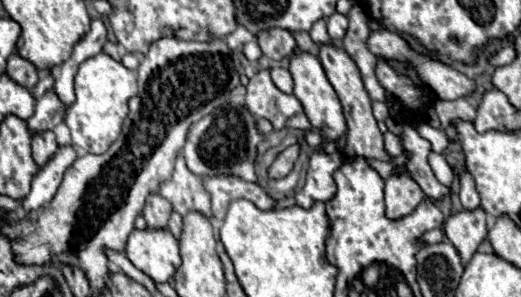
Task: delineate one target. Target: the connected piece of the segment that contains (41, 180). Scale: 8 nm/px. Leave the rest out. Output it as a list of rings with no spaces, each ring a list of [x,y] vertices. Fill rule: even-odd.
[[[60,146],[56,156],[34,176],[30,194],[22,198],[22,206],[28,214],[42,208],[44,204],[48,204],[52,200],[52,196],[56,194],[56,190],[60,186],[60,180],[64,178],[64,172],[72,166],[74,160],[76,160],[74,148]]]

